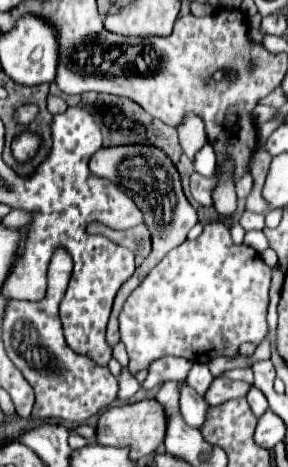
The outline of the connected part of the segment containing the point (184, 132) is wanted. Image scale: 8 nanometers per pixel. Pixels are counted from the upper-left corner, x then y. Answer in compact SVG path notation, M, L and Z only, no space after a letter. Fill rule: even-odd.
M190 113L190 117L188 119L184 117L184 121L180 123L178 137L180 137L182 151L192 159L194 153L208 141L206 129L204 129L204 121L200 121L200 117Z

